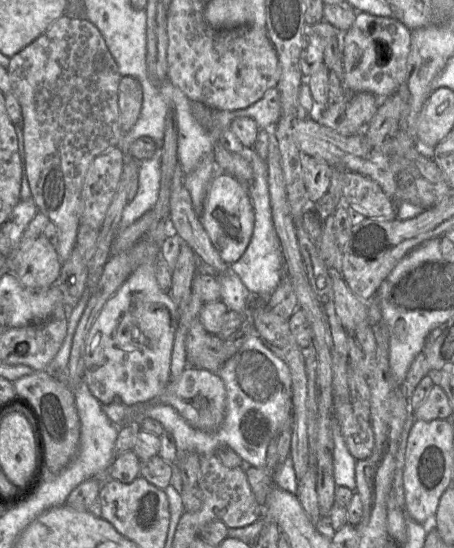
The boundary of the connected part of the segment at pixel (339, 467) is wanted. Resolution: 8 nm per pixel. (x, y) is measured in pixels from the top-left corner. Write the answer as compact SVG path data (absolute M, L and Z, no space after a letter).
M333 417L331 420L333 439L333 477L335 485L345 486L356 491L355 468L357 460L350 454L345 444L341 429Z

